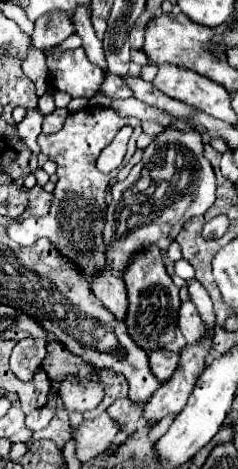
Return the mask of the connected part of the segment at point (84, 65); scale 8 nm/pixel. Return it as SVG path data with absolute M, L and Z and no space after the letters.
M83 49L65 51L59 61L51 61L49 51L45 51L45 55L51 83L55 85L55 89L65 91L71 97L85 97L85 99L91 99L99 91L105 71L89 63Z

